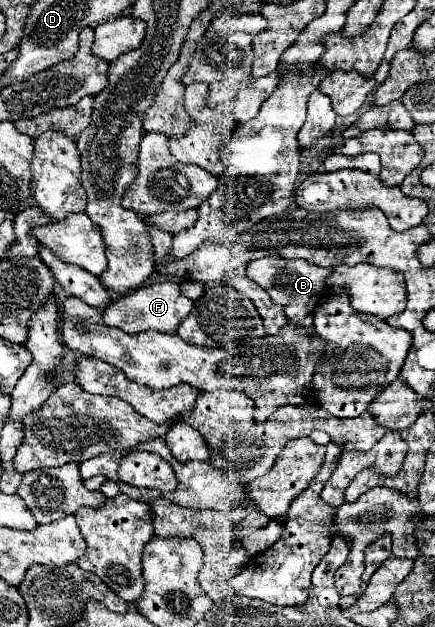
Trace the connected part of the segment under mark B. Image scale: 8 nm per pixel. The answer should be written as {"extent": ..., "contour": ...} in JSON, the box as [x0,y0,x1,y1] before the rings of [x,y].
{"extent":[246,255,334,323],"contour":[[[278,255],[252,261],[246,267],[248,279],[252,279],[256,285],[266,289],[272,301],[282,305],[286,317],[294,323],[304,321],[314,311],[314,307],[322,301],[322,297],[326,295],[326,279],[332,271],[334,271],[332,267],[316,267],[304,259],[282,259]]]}

